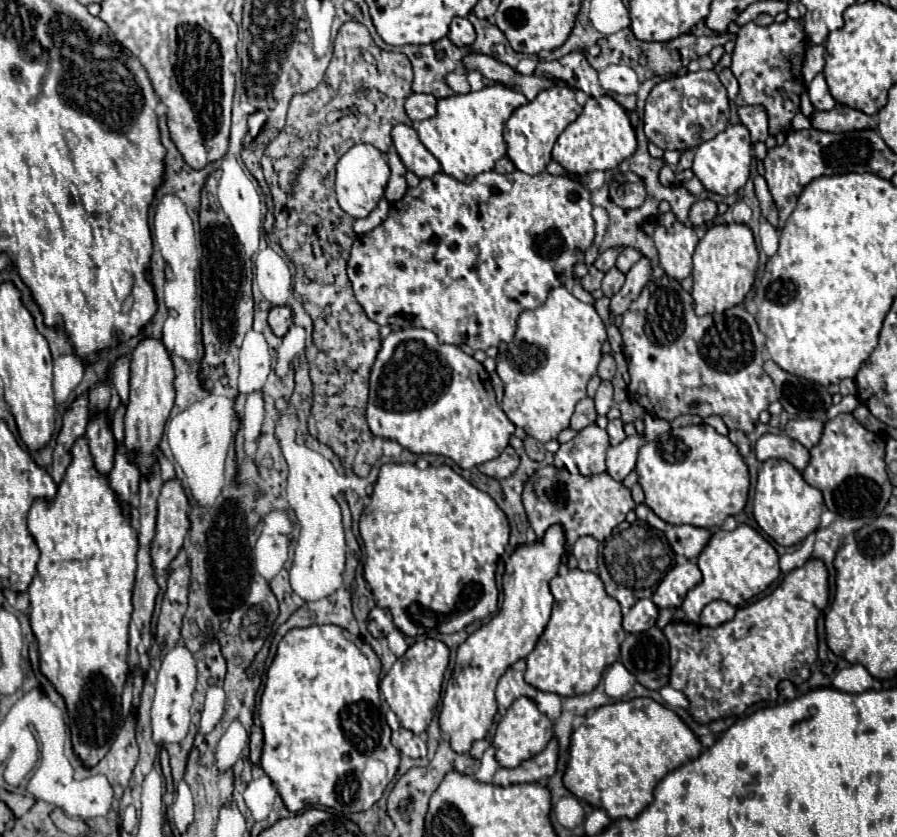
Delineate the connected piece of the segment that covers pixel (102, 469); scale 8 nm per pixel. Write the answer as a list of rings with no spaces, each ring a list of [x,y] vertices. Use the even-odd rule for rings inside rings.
[[[105,414],[97,416],[93,422],[87,424],[87,440],[93,456],[93,466],[101,476],[109,476],[113,470],[113,456],[115,456],[115,440],[107,426]]]

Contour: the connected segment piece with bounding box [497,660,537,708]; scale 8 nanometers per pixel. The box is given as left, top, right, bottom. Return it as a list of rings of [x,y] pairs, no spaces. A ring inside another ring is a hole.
[[[519,660],[501,676],[501,680],[497,684],[497,702],[499,702],[499,706],[509,708],[513,704],[513,700],[517,700],[521,696],[533,698],[533,694],[537,694],[537,690],[523,680],[525,668],[527,668],[525,660]]]

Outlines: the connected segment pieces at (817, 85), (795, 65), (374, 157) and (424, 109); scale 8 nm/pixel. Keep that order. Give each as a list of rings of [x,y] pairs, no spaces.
[[[821,72],[813,78],[813,82],[809,86],[809,98],[811,98],[811,104],[815,110],[831,110],[835,106],[835,100],[829,94],[829,86]]]
[[[787,18],[785,22],[773,22],[769,26],[757,26],[749,22],[739,28],[735,50],[731,54],[731,72],[739,82],[737,106],[761,104],[769,116],[769,132],[775,136],[789,128],[791,118],[799,110],[799,96],[803,92],[801,64],[805,58],[805,34],[803,20]]]
[[[355,144],[337,162],[337,200],[339,206],[353,218],[365,218],[381,200],[381,190],[389,180],[389,164],[383,152],[369,144]]]
[[[411,94],[405,102],[405,112],[413,122],[433,118],[437,114],[437,100],[431,94]]]

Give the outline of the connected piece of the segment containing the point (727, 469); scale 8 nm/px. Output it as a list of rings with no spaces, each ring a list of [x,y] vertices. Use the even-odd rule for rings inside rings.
[[[685,426],[647,442],[637,454],[637,476],[645,492],[645,504],[667,524],[691,524],[697,528],[719,528],[727,516],[735,516],[745,508],[749,492],[747,464],[727,436],[721,436],[713,426]]]

